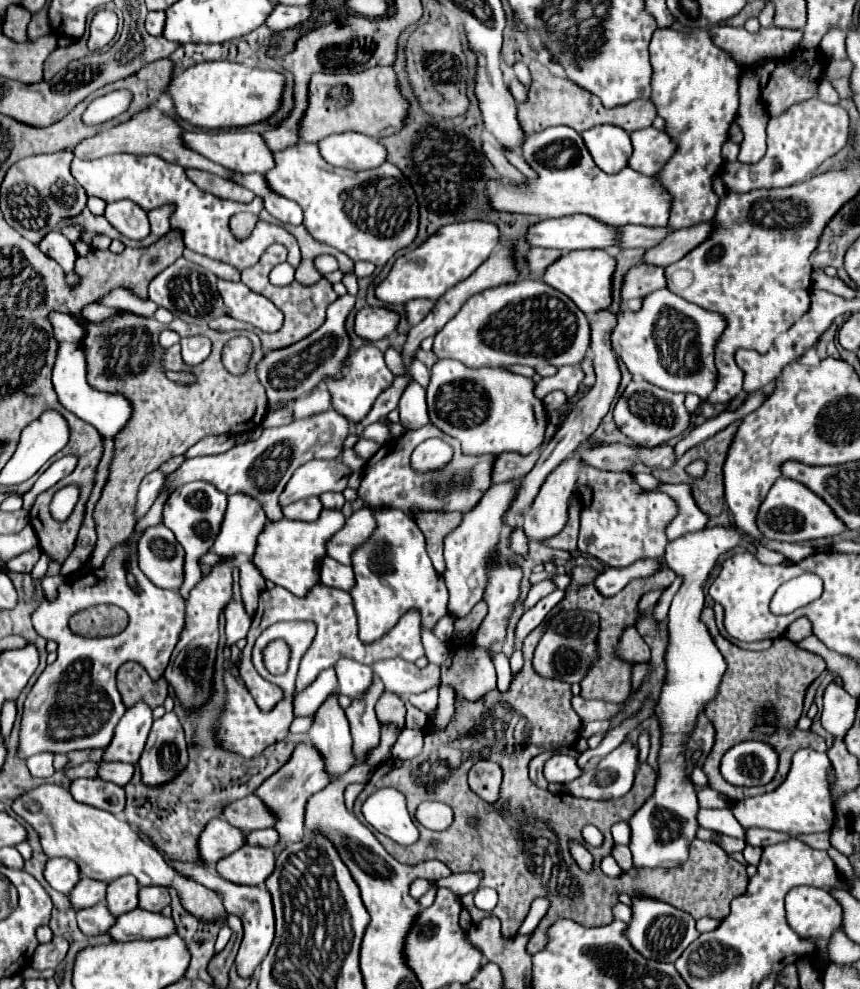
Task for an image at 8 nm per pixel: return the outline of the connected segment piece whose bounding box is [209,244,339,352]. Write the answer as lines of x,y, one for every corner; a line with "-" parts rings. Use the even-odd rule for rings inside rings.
273,244
271,248
265,250
265,254
261,256
259,264
255,264
255,268
247,268
247,272
241,274
241,280
243,284
247,284
253,292
269,298
283,314
285,314
285,326
275,332
275,334
269,334
269,332
261,332
257,328
253,328
251,324
243,324
243,322
237,322
233,318
217,318
217,320
211,320
209,322
209,328
213,330
219,330
219,332
225,332
225,330
253,330
261,340
263,340
263,348
269,352
269,350
281,350
281,348
287,348
303,338
307,338
311,332
315,332
323,322
325,322
325,310
329,304
333,304
339,296
335,294
333,290
333,284
327,280
327,278
321,278
317,284
313,286
303,286
299,282
293,282
289,286
273,286
269,282
269,272
287,258
287,248
281,246
281,244

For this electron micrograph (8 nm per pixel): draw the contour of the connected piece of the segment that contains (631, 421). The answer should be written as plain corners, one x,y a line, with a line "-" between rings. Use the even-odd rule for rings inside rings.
631,380
615,404
615,410
613,410
615,424
637,446
655,448
663,442
669,442
675,436
681,436
689,428
691,414
687,412
683,402
685,402
683,394
673,394
663,388
655,388
645,380

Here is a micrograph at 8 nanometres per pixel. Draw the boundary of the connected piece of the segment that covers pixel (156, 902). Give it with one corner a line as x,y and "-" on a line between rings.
143,886
139,890
139,908
161,912
171,902
171,894
165,886

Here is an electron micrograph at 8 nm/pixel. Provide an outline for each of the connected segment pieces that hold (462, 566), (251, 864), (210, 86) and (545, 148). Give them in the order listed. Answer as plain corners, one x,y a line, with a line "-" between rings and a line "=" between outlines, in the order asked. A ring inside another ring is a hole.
495,484
487,490
487,496
463,516
463,522
451,532
445,540
445,562
447,570
443,572
445,584
449,588
449,610
457,616
463,618
471,612
471,608
481,600
483,588
487,582
487,572
491,568
489,558
495,552
499,538
501,538
501,528
503,528
503,516
511,504
511,492
515,490
517,484
=
247,846
227,856
227,860
219,860
215,868
219,876
235,884
261,884
275,870
275,852
271,848
=
203,62
175,74
169,84
169,96
177,106
177,116
203,130
245,128
269,120
283,102
285,76
275,70
247,68
237,62
=
569,126
545,128
537,134
531,134
523,144
523,156
539,174
539,178
521,186
491,184
491,180
487,180
487,192
495,210
535,214
539,218
587,214
595,216
597,220
607,220
607,224
619,226
655,226
667,224
669,220
671,194
663,184
659,184
657,176
645,176
633,168
623,168
623,172
613,176
605,174
595,166
581,134

